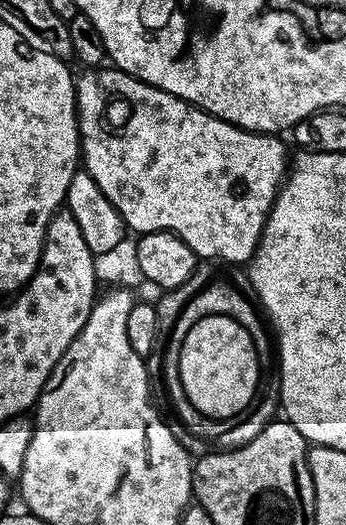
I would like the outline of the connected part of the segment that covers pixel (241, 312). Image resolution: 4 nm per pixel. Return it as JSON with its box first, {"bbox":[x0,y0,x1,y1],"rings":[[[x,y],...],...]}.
{"bbox":[163,284,277,436],"rings":[[[207,284],[183,309],[179,312],[179,317],[175,320],[175,325],[171,328],[171,333],[166,333],[163,348],[163,384],[167,387],[167,392],[171,395],[171,404],[175,407],[175,412],[192,428],[193,431],[199,432],[204,428],[211,436],[219,436],[222,432],[227,432],[233,426],[231,420],[212,420],[206,416],[200,416],[198,410],[193,406],[193,402],[189,402],[189,398],[183,392],[181,386],[181,378],[179,377],[179,351],[185,342],[185,334],[189,334],[189,330],[193,330],[193,326],[197,326],[199,317],[201,316],[231,316],[235,320],[241,322],[241,326],[245,326],[245,330],[249,330],[249,334],[253,338],[256,348],[259,349],[259,367],[264,373],[274,373],[277,368],[277,352],[273,347],[272,337],[269,335],[268,325],[265,323],[264,317],[261,315],[260,309],[254,303],[250,304],[237,289],[231,284]]]}

